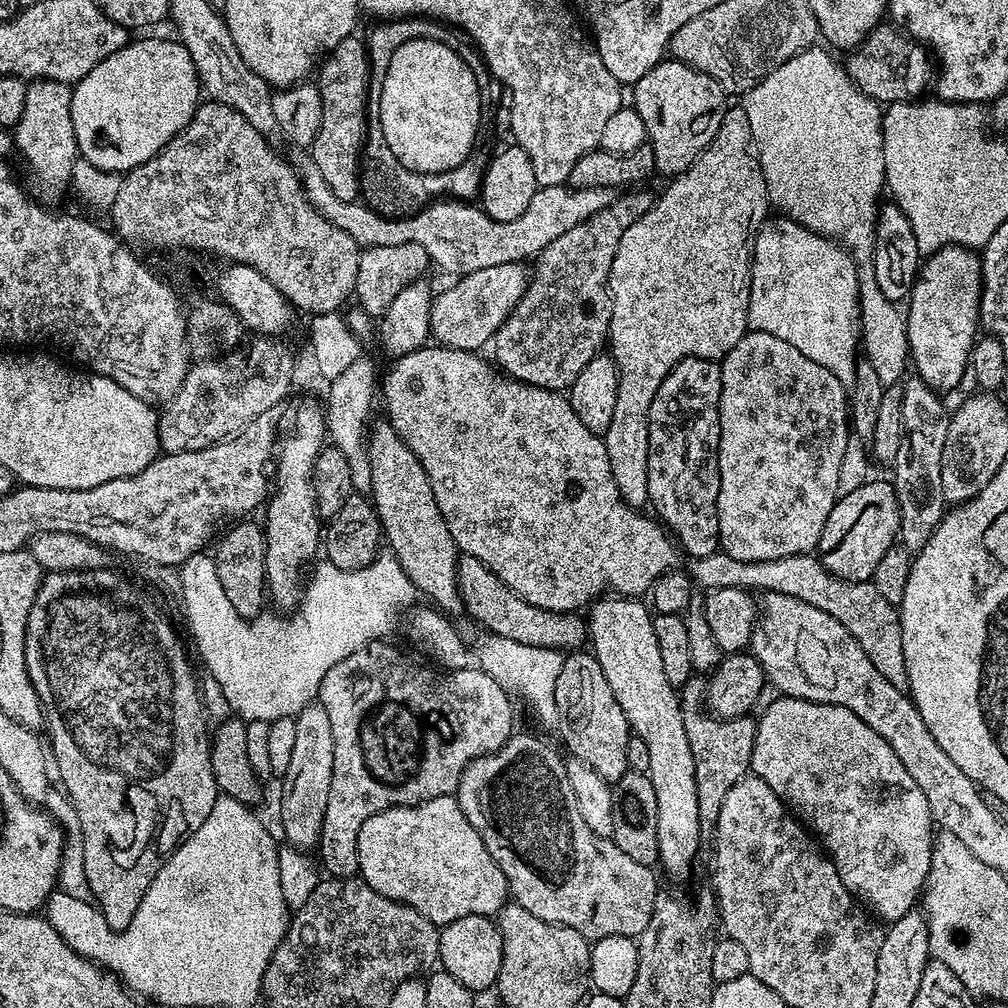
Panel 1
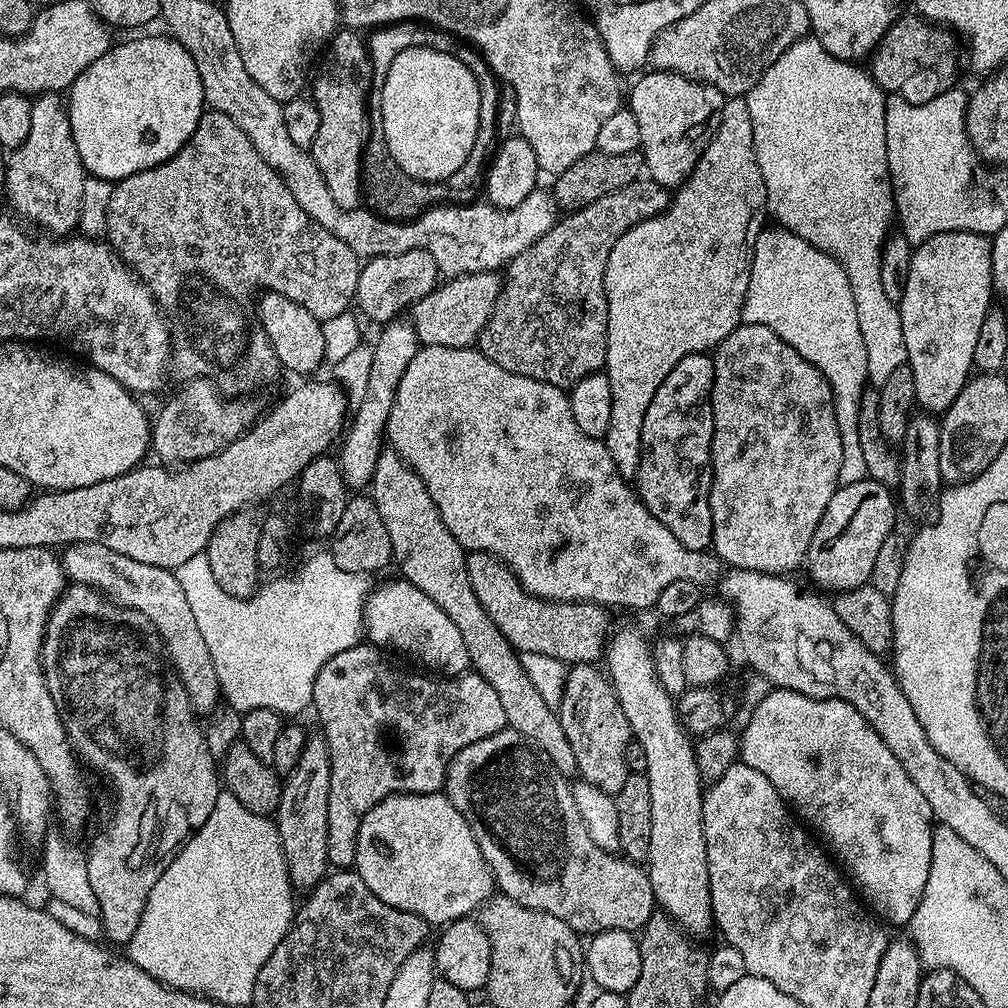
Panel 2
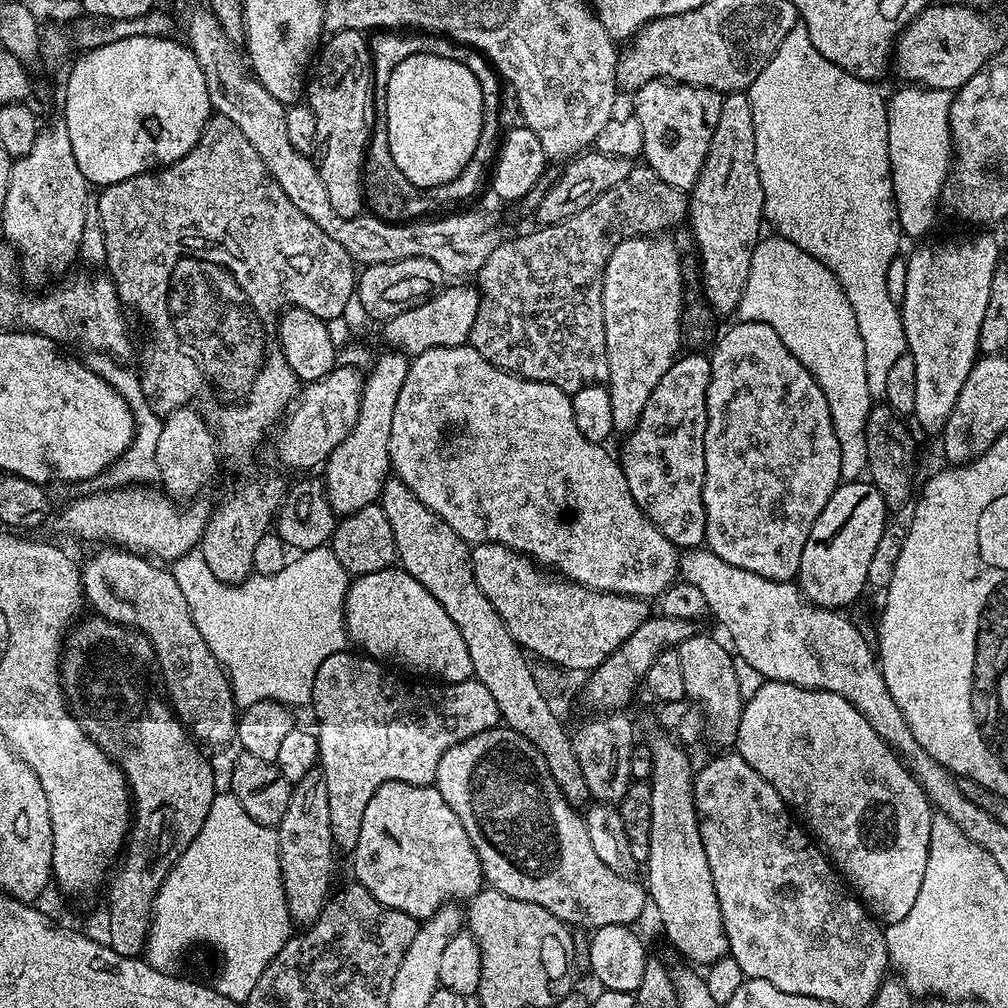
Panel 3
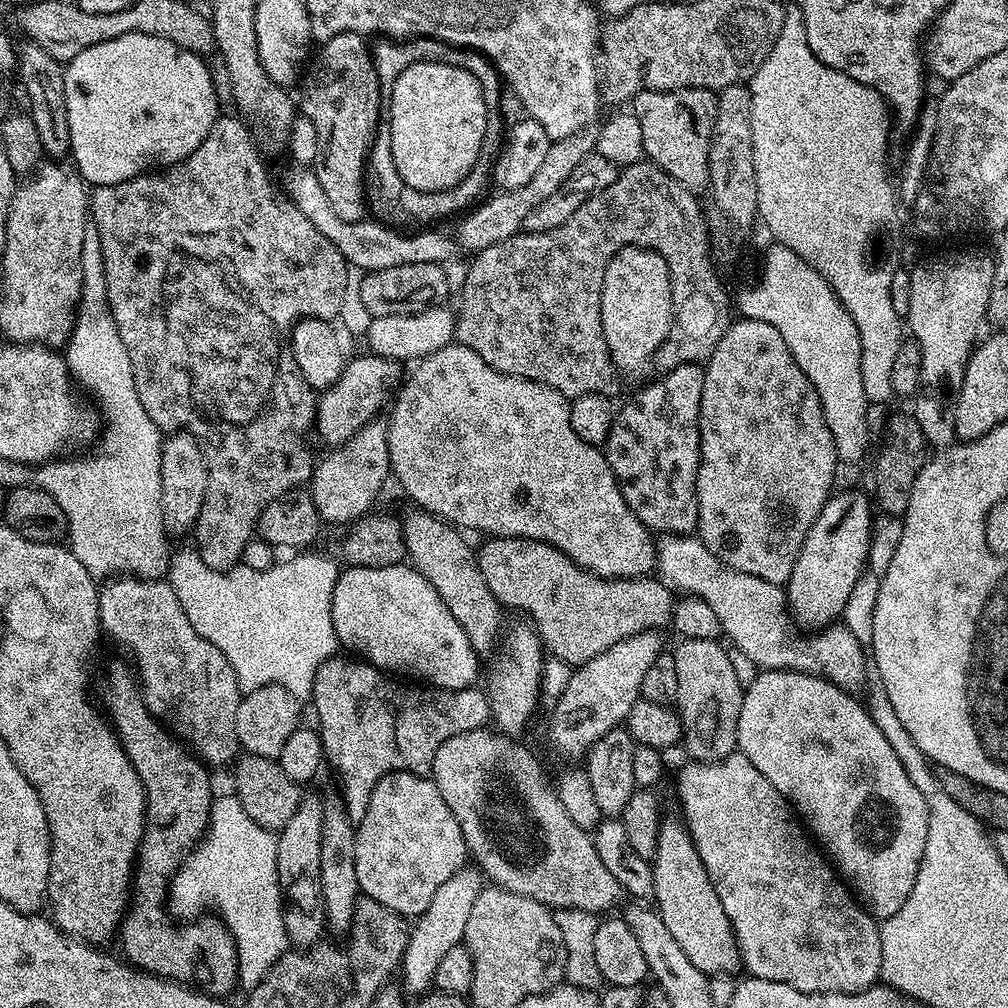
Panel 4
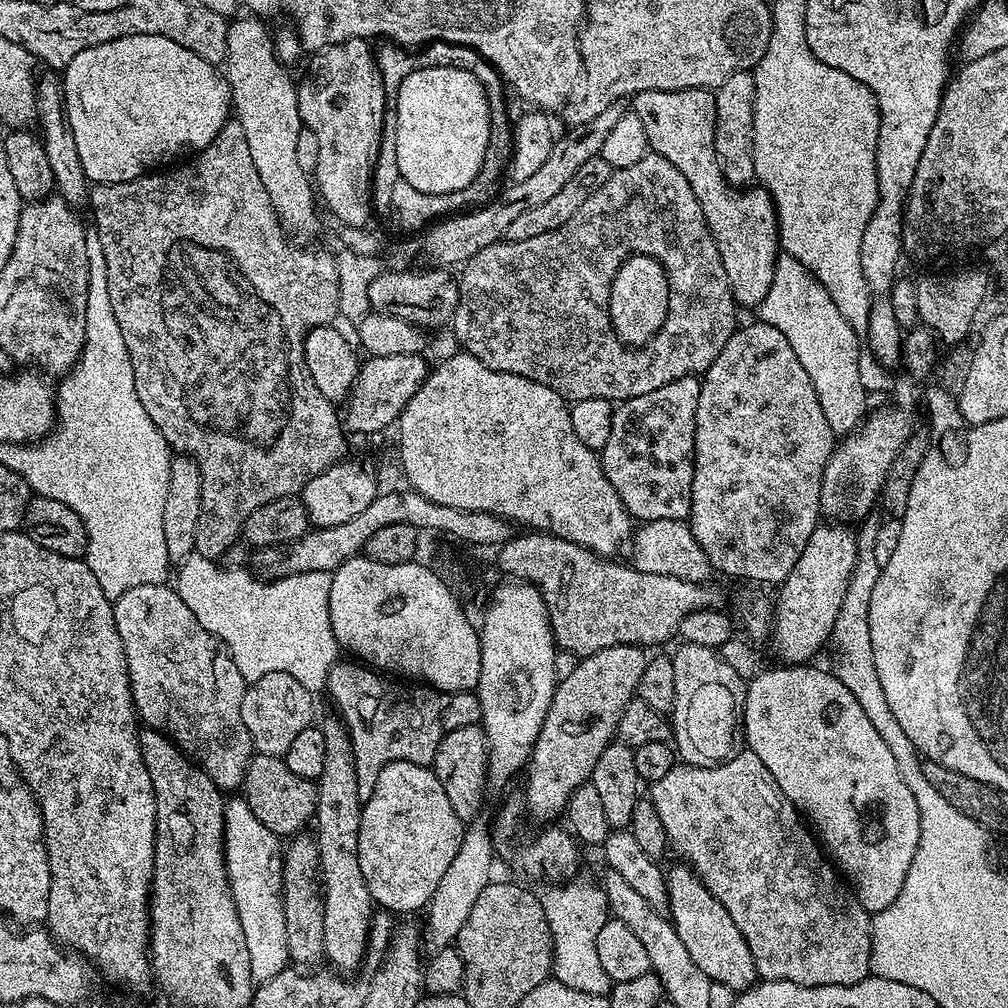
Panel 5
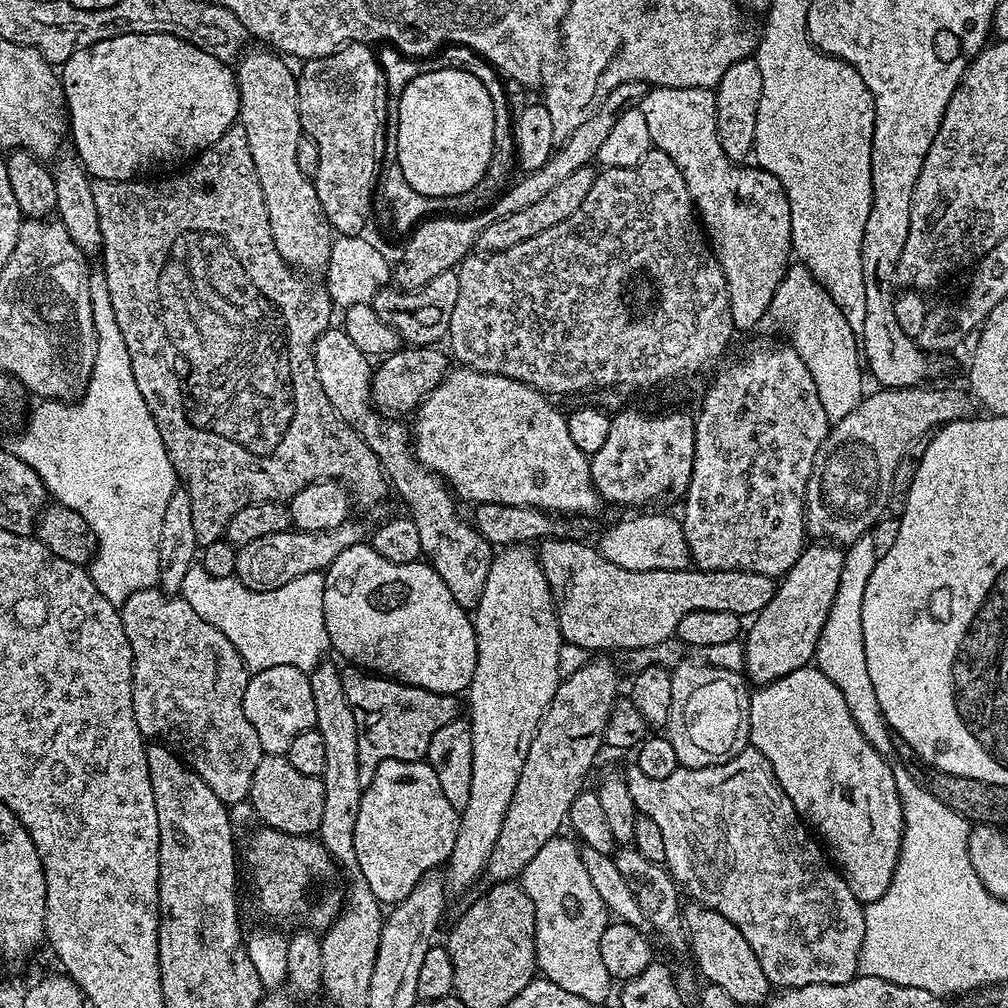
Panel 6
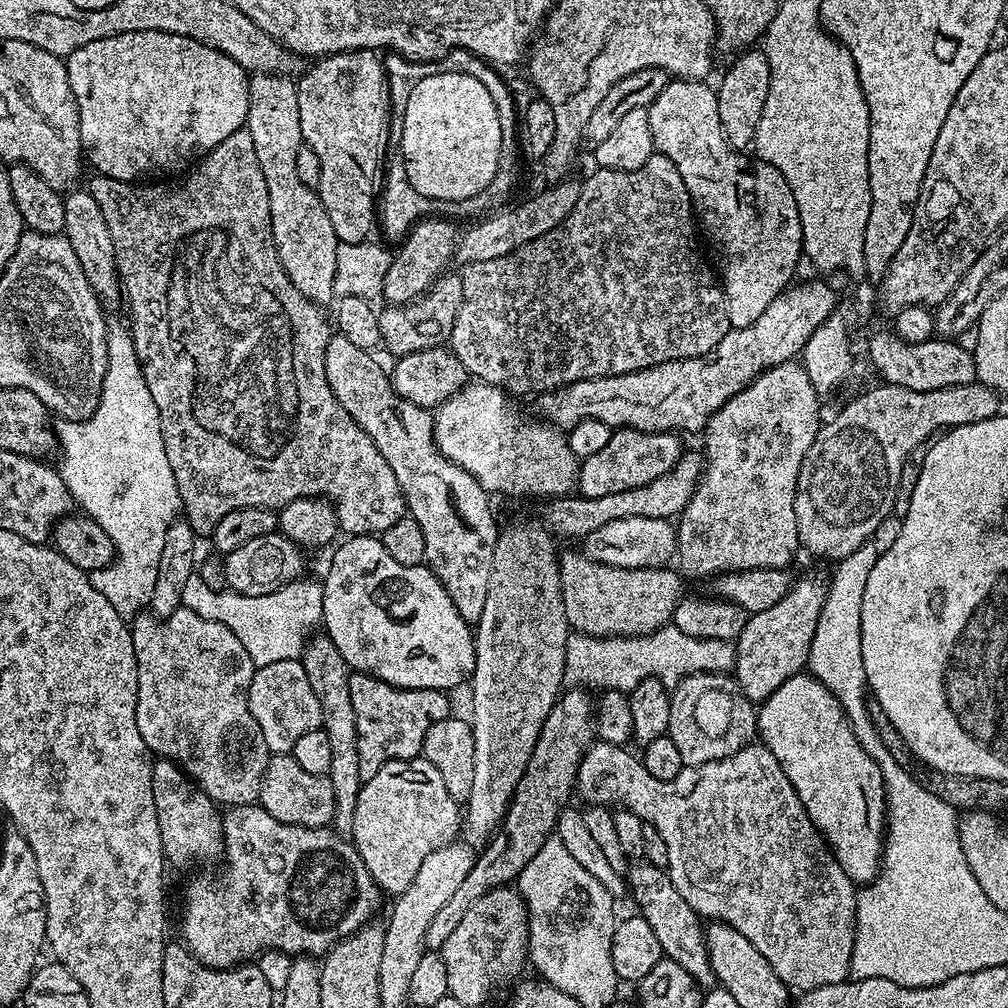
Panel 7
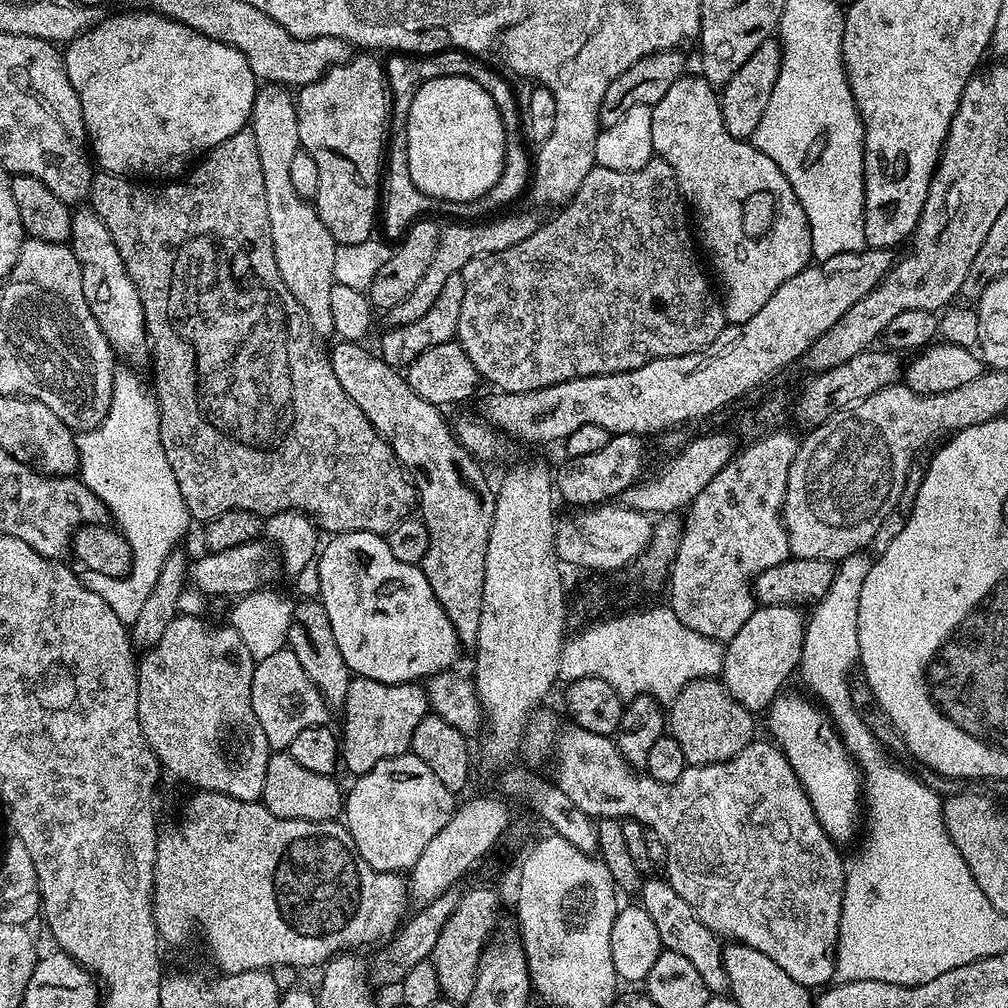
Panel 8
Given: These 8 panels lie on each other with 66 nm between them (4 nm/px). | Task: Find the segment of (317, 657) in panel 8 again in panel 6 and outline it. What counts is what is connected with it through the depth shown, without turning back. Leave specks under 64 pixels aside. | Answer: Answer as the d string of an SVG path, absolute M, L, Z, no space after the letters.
M321 662L312 669L308 681L310 682L310 694L314 694L314 714L317 732L322 734L322 743L326 746L326 770L323 774L326 799L322 810L322 822L318 839L324 845L326 851L332 856L332 863L337 869L344 872L359 873L358 858L354 854L354 825L358 822L358 806L362 802L364 785L358 778L358 722L354 722L354 710L350 710L350 702L346 698L346 690L342 686L341 669L336 669L329 662Z

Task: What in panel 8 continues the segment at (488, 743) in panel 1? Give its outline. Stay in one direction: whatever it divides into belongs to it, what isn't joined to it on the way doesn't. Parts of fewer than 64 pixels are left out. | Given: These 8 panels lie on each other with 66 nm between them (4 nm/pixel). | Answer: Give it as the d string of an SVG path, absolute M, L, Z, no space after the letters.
M353 675L342 709L343 767L348 767L353 777L358 777L374 770L374 766L386 758L405 755L412 747L418 722L422 722L422 718L429 712L427 691L419 683L387 684L374 678Z

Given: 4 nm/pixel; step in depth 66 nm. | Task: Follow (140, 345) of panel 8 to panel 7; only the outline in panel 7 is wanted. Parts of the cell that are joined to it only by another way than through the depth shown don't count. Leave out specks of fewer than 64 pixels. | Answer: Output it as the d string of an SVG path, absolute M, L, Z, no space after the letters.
M80 186L64 196L64 214L66 222L62 234L70 246L74 246L74 254L78 254L78 262L82 262L82 274L86 274L86 282L90 282L94 294L105 305L119 305L122 300L122 281L116 269L114 242L110 242L110 230L106 226L106 218L102 218L102 206L94 202L87 187Z

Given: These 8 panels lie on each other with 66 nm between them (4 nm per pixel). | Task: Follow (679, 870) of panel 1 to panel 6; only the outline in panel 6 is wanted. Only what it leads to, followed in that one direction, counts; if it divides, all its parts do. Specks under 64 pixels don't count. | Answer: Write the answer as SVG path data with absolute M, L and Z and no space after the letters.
M692 902L689 905L684 908L684 926L688 933L690 956L696 959L696 968L705 976L703 979L714 986L722 986L722 990L726 990L726 994L730 994L730 998L734 998L737 1006L763 1005L770 995L770 985L762 970L762 965L754 955L754 950L750 950L750 942L746 942L746 938L742 938L742 930L738 930L738 926L734 926L734 922L730 922L730 918L722 918L722 914L705 908L703 904Z

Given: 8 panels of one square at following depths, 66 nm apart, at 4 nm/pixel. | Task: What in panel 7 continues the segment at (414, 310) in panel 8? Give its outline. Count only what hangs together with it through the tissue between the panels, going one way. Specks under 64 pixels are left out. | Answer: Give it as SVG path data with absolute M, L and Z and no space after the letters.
M565 178L553 183L545 192L540 192L537 196L522 201L521 204L514 205L513 203L511 206L505 206L495 214L473 223L469 227L472 229L465 236L463 233L459 237L454 253L455 263L458 262L457 265L463 266L474 262L489 261L500 255L510 254L516 248L542 238L542 234L550 234L550 230L557 228L570 214L570 210L578 206L581 181L572 179Z

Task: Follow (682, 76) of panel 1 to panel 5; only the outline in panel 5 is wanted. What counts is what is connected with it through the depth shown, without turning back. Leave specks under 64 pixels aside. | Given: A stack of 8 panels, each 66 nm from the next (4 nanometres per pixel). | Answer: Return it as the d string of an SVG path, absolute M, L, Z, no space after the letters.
M646 88L631 97L630 108L638 114L646 129L649 149L678 166L682 178L690 182L694 198L698 198L708 229L718 246L722 266L726 266L732 299L741 309L759 309L762 298L770 291L770 282L774 282L776 258L782 252L776 203L764 187L748 186L741 190L729 184L722 174L714 146L715 95L707 88L673 92Z

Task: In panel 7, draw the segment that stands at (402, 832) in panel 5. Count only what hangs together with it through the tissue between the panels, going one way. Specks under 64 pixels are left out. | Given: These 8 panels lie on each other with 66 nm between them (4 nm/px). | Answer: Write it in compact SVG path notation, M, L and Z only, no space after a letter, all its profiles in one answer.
M391 760L380 767L374 778L361 783L358 804L354 806L354 826L350 840L356 845L366 870L370 870L381 893L399 894L406 890L406 886L410 886L410 882L414 882L414 874L418 874L427 855L452 843L457 839L461 828L461 805L454 798L450 798L438 770L434 770L428 760Z

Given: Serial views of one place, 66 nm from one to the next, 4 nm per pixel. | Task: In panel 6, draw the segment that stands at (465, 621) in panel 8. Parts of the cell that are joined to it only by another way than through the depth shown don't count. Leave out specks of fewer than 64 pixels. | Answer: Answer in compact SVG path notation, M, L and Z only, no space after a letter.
M333 326L316 339L314 366L318 370L318 382L322 382L326 398L330 398L330 406L334 406L336 413L360 433L370 450L374 450L374 454L384 465L394 492L404 499L408 506L407 515L418 526L418 538L422 541L422 553L427 563L439 574L442 582L446 582L446 590L454 594L454 602L458 602L458 606L465 610L476 609L486 586L486 574L490 574L493 545L467 519L464 521L456 513L457 497L444 479L416 459L410 443L409 425L407 428L400 418L382 418L381 413L374 410L370 403L370 385L374 371L370 357L362 354L362 350L358 350L358 346L350 342L343 327Z

